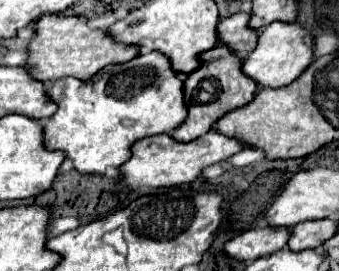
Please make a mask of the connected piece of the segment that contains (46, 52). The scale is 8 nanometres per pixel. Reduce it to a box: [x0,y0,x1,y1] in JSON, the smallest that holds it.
[28,16,140,82]

